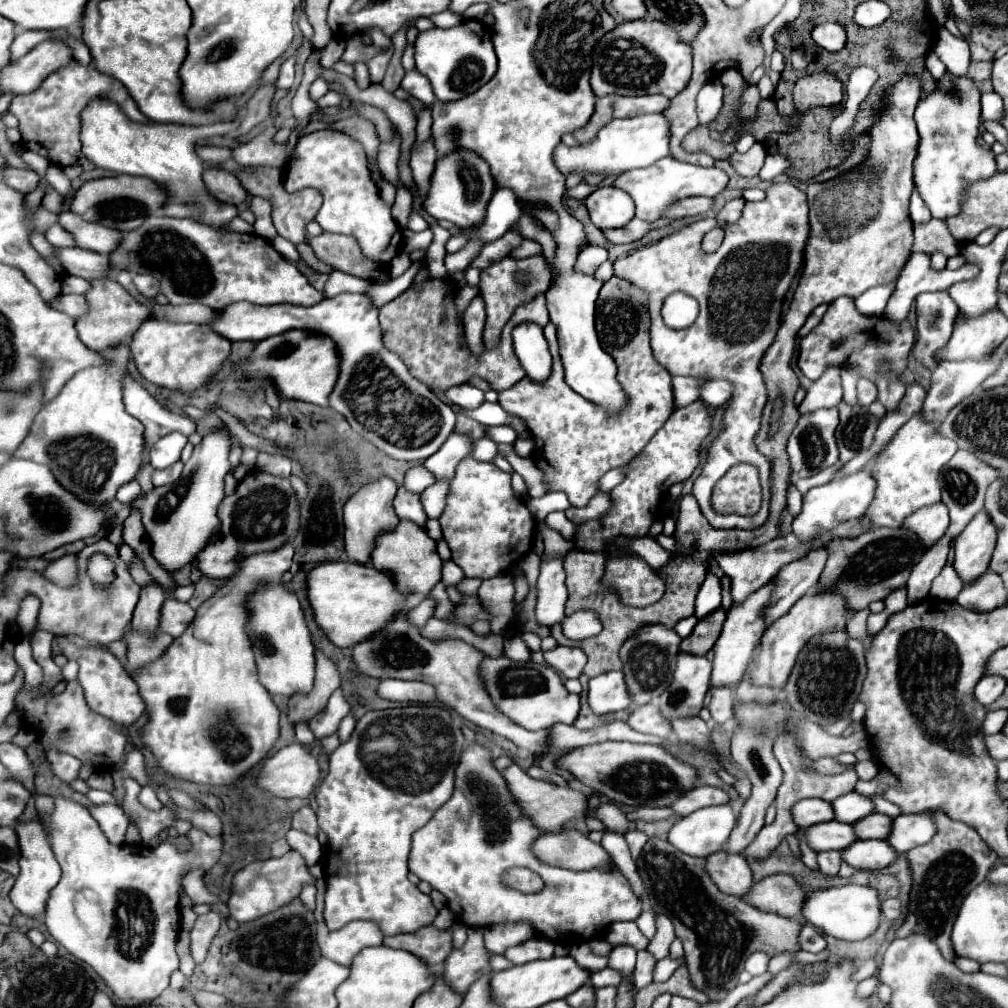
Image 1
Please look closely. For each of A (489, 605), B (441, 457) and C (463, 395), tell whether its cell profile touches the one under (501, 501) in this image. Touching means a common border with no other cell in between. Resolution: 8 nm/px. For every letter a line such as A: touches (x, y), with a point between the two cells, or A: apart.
A: touches (497, 574)
B: touches (458, 463)
C: apart

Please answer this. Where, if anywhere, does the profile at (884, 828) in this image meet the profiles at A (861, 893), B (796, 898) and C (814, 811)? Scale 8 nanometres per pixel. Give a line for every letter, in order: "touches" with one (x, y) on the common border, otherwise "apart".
A: apart
B: apart
C: apart

